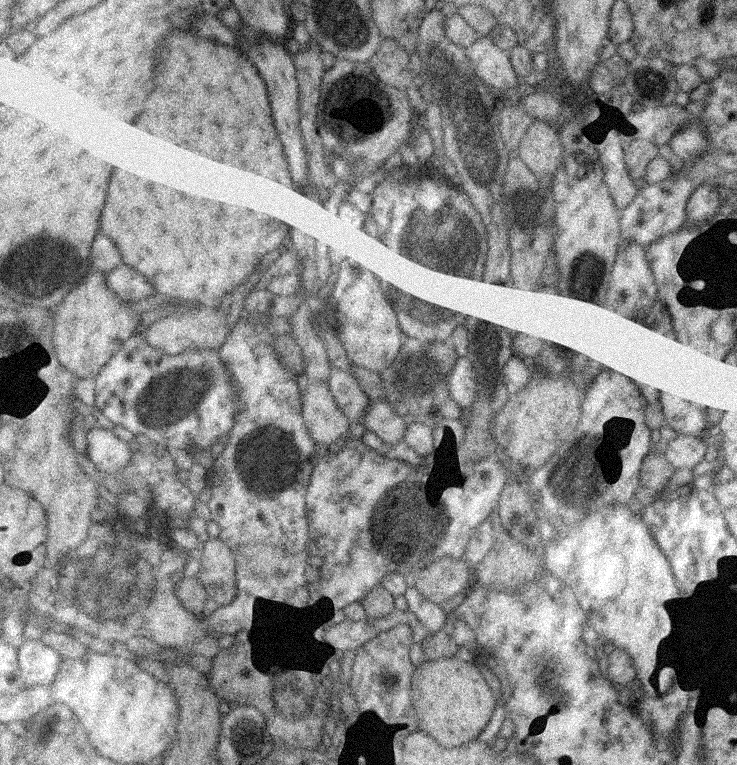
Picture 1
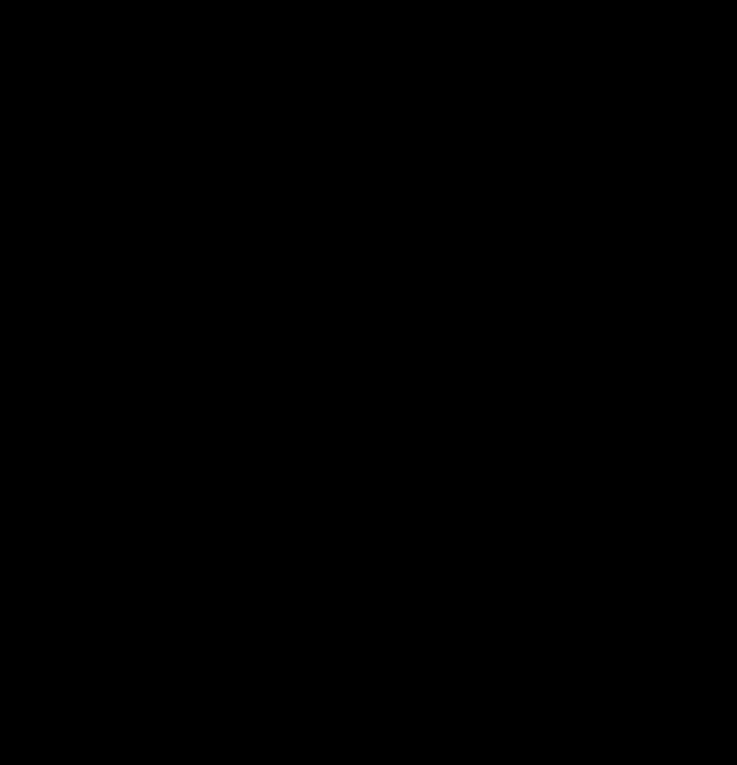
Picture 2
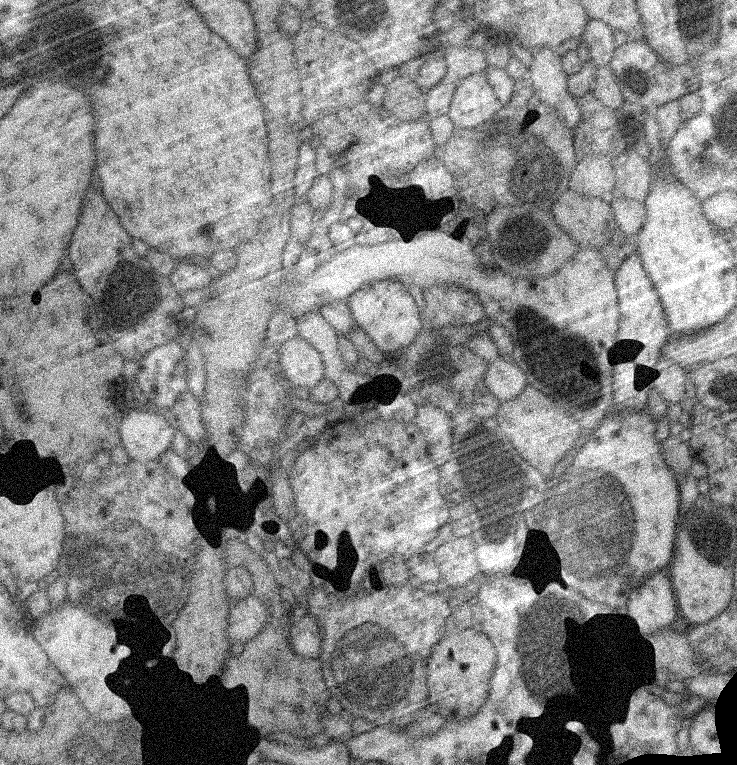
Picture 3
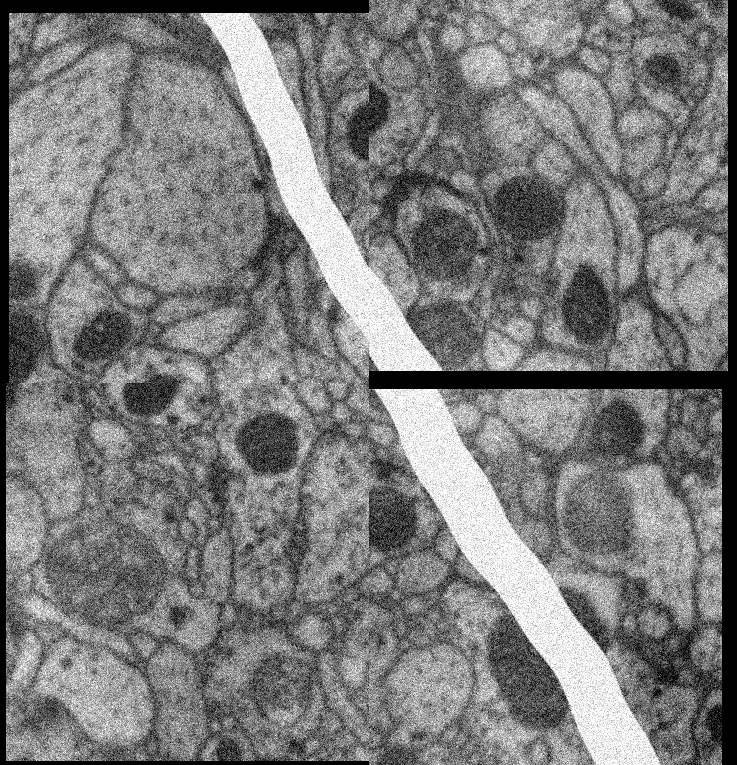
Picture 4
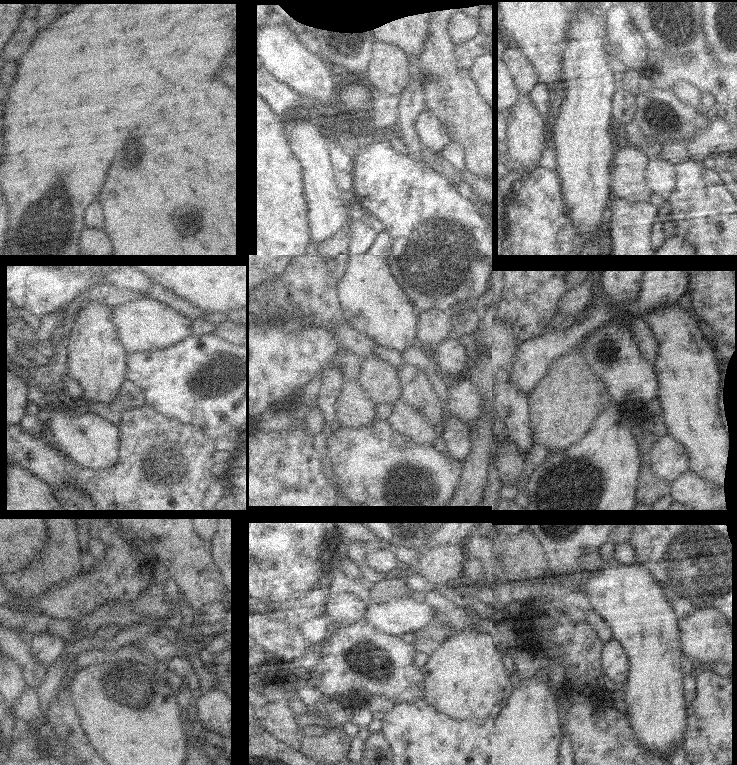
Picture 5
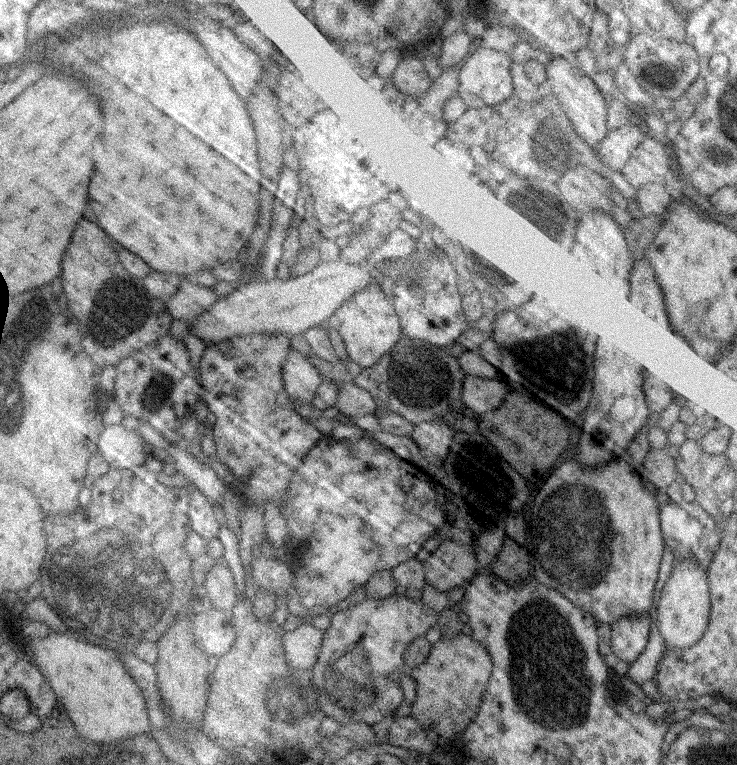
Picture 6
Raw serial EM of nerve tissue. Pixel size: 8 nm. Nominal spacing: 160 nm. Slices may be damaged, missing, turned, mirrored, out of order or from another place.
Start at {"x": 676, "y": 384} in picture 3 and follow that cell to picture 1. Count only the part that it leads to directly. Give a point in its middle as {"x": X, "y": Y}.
{"x": 657, "y": 322}

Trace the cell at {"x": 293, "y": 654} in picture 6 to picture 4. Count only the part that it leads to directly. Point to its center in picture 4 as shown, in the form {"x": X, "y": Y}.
{"x": 313, "y": 631}

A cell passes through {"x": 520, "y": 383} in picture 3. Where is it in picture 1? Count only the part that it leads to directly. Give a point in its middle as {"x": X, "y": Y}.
{"x": 463, "y": 384}

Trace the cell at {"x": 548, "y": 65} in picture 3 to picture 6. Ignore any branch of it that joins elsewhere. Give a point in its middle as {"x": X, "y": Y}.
{"x": 575, "y": 92}

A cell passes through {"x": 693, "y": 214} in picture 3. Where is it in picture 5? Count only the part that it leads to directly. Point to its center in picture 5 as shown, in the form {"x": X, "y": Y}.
{"x": 689, "y": 374}

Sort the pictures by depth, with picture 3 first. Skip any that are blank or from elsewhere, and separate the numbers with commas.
3, 6, 4, 1, 5

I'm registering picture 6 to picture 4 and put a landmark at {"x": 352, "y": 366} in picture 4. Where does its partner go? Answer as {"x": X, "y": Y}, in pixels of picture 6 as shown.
{"x": 350, "y": 357}

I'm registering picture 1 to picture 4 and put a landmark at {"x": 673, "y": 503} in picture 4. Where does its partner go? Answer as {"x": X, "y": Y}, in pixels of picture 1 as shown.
{"x": 649, "y": 530}

